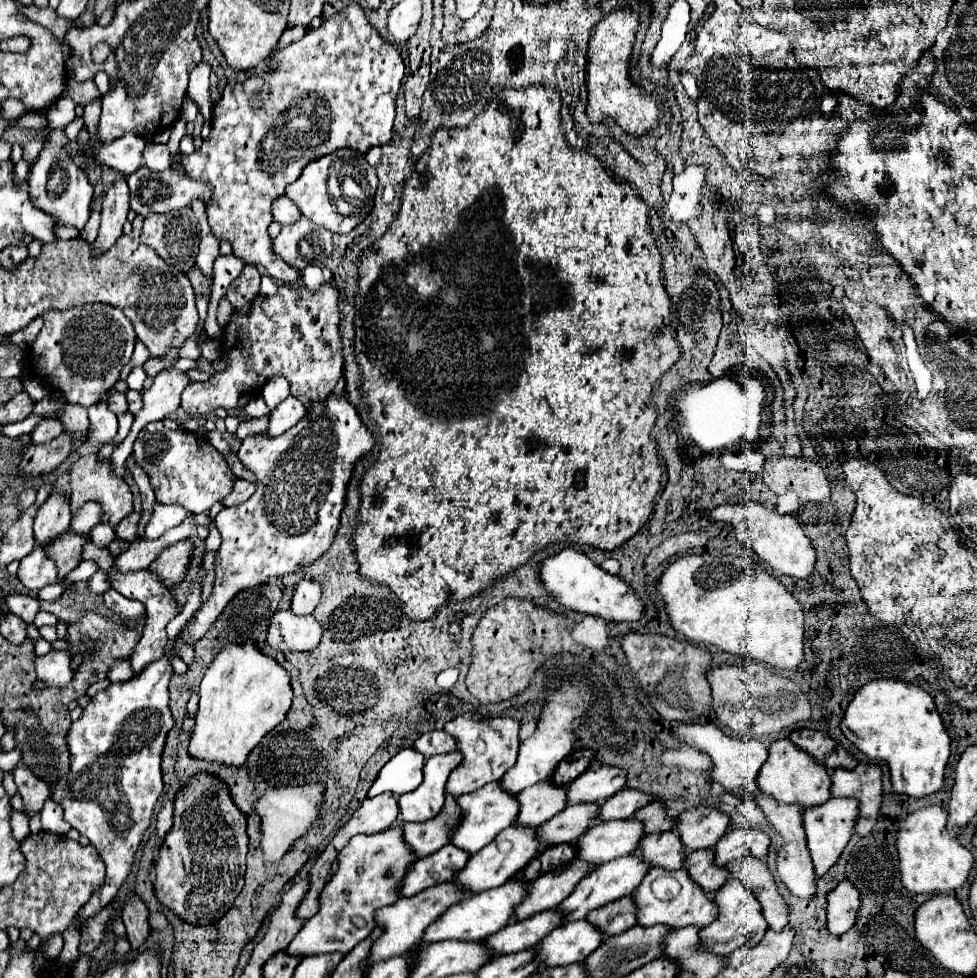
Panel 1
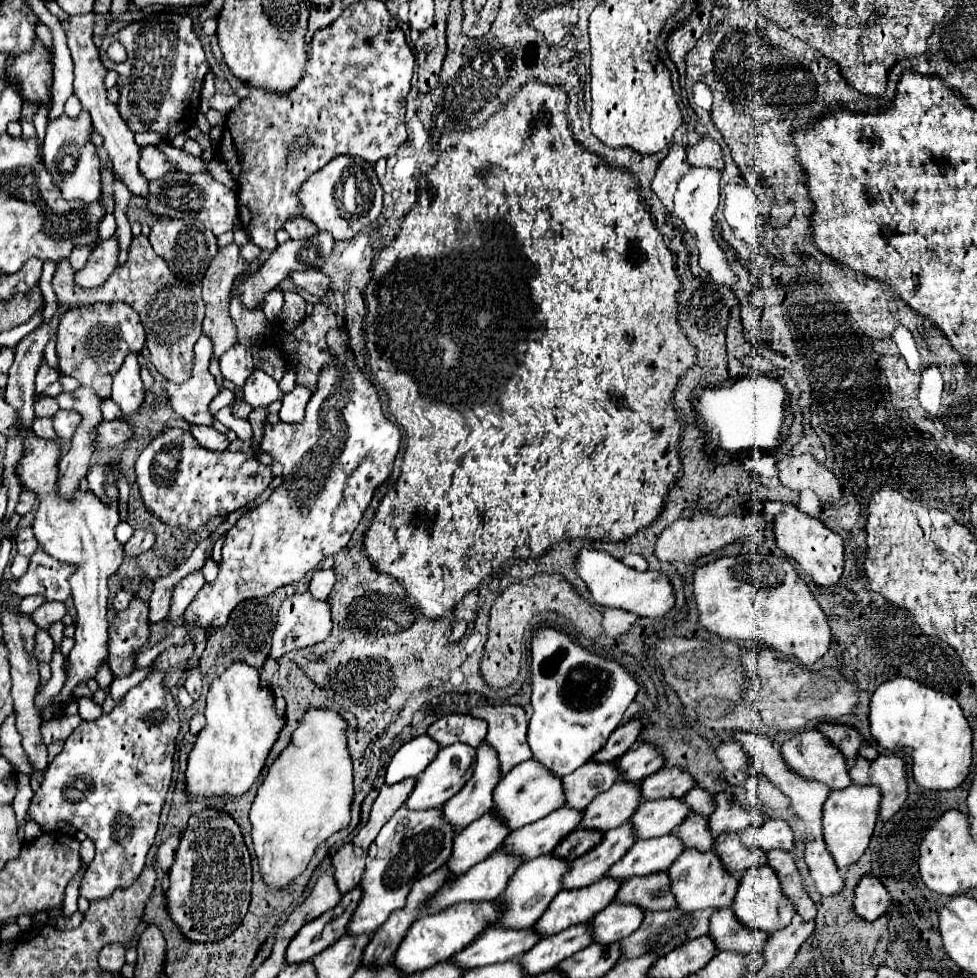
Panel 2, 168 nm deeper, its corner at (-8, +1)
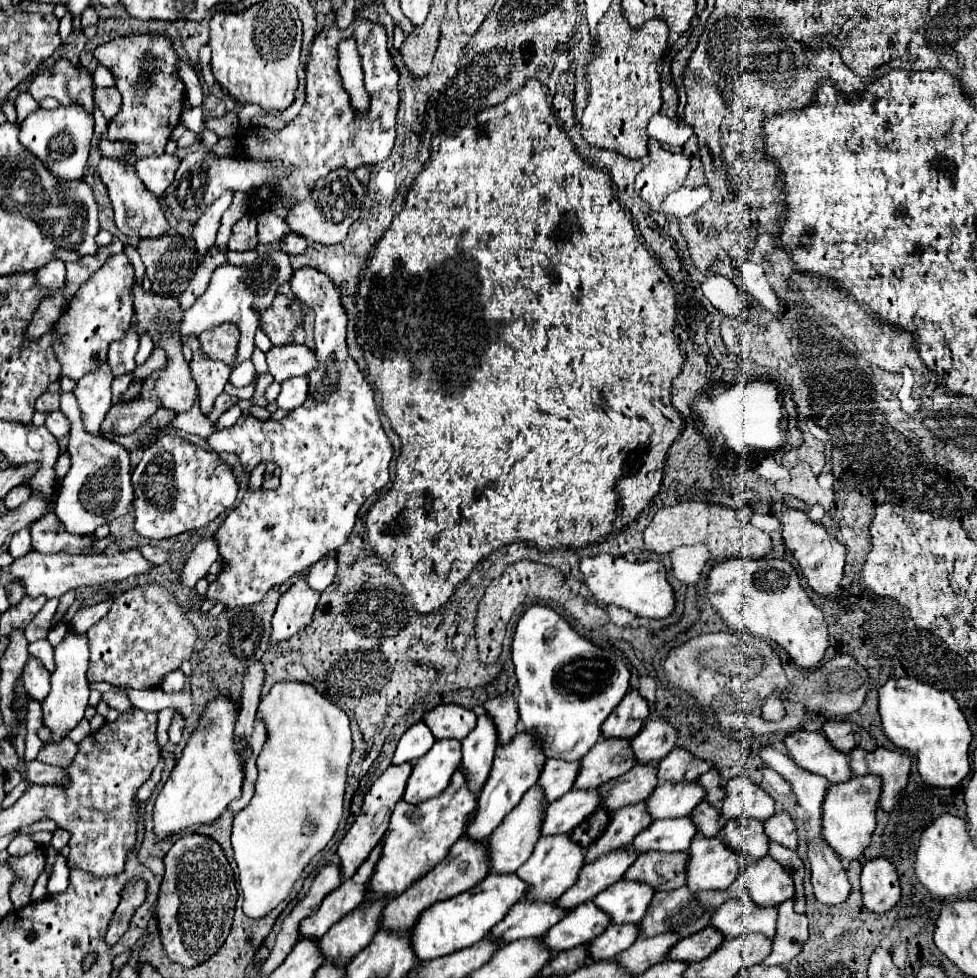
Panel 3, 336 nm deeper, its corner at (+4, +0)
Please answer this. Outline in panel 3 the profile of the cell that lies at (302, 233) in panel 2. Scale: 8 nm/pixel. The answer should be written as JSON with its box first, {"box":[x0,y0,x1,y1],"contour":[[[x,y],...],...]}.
{"box":[281,232,307,256],"contour":[[[289,232],[289,234],[281,240],[281,250],[291,252],[293,256],[297,256],[297,254],[301,254],[301,252],[307,250],[307,240],[305,240],[303,236],[295,234],[295,232]]]}

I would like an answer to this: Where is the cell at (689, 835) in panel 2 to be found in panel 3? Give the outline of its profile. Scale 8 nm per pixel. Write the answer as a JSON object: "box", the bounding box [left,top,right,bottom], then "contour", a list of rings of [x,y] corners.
{"box":[689,802,721,838],"contour":[[[699,802],[699,804],[695,806],[695,810],[691,812],[689,818],[691,818],[693,824],[697,826],[697,832],[701,832],[701,834],[707,836],[707,838],[717,836],[719,830],[721,830],[721,826],[717,824],[717,820],[721,818],[721,816],[719,816],[719,810],[713,808],[713,806],[707,804],[707,802]]]}

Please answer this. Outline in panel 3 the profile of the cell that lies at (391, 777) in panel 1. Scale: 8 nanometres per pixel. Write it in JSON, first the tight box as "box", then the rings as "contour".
{"box":[393,722,435,764],"contour":[[[423,722],[413,724],[399,740],[395,756],[393,756],[393,764],[403,764],[403,762],[415,762],[421,756],[425,756],[431,746],[433,746],[435,738],[431,736],[429,728]]]}

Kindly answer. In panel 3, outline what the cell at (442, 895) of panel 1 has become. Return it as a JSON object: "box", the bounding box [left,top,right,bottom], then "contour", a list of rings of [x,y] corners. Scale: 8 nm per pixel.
{"box":[485,786,545,874],"contour":[[[535,786],[519,806],[505,816],[503,824],[495,828],[495,832],[487,838],[485,848],[487,848],[487,858],[489,858],[489,872],[493,874],[515,874],[515,870],[531,856],[535,842],[539,840],[539,816],[543,816],[545,808],[539,808],[539,792],[535,792]]]}

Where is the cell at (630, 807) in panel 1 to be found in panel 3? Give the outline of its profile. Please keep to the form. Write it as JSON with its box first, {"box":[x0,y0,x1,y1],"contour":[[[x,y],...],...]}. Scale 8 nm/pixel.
{"box":[657,750,711,782],"contour":[[[671,750],[657,766],[659,782],[693,782],[707,770],[711,770],[711,762],[697,760],[687,750]]]}

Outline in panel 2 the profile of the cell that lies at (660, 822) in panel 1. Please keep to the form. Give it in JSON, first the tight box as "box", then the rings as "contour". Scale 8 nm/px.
{"box":[685,787,715,815],"contour":[[[693,787],[687,795],[685,801],[691,805],[693,813],[703,813],[703,815],[711,815],[711,811],[715,811],[715,801],[713,795],[701,787]]]}

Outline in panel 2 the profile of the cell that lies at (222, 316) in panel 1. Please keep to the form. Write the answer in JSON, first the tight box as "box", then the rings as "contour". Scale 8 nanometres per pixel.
{"box":[165,335,219,425],"contour":[[[201,335],[195,343],[195,365],[191,371],[191,379],[177,385],[165,381],[167,399],[173,411],[183,417],[189,425],[213,425],[213,415],[209,411],[211,399],[219,393],[213,375],[209,373],[211,361],[211,339]]]}

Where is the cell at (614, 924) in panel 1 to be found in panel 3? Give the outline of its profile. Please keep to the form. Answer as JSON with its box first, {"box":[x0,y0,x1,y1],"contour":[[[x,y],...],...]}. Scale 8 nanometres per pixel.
{"box":[623,852,687,892],"contour":[[[647,852],[647,856],[639,856],[629,866],[623,878],[633,882],[645,882],[655,892],[675,890],[685,884],[685,864],[687,852]]]}

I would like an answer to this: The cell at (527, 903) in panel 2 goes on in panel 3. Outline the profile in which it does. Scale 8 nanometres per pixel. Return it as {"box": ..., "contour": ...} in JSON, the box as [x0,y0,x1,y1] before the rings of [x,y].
{"box":[515,836,583,902],"contour":[[[541,836],[529,860],[515,874],[529,884],[529,892],[523,896],[523,900],[555,902],[555,898],[559,898],[567,888],[571,888],[581,868],[583,868],[583,850],[577,844],[571,844],[567,836]]]}

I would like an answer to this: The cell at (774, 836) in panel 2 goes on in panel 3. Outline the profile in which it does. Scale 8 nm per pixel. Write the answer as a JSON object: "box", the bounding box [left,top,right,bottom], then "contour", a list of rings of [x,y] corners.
{"box":[765,812,797,850],"contour":[[[787,812],[773,814],[769,820],[765,820],[765,836],[771,842],[777,842],[789,850],[797,848],[797,836],[795,836],[795,824]]]}

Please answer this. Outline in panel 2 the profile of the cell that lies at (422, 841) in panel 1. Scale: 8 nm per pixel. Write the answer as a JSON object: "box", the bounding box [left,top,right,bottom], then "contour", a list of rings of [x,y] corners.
{"box":[443,743,499,831],"contour":[[[481,743],[477,747],[471,779],[443,805],[443,815],[455,827],[455,831],[463,831],[469,823],[491,809],[491,795],[499,779],[499,759],[495,751],[487,747],[487,743]]]}

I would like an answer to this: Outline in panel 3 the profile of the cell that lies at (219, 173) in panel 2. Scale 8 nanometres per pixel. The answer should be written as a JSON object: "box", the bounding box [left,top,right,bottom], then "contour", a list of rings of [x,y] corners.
{"box":[133,154,181,198],"contour":[[[163,154],[163,156],[139,158],[133,164],[133,168],[135,168],[137,176],[141,178],[141,182],[145,184],[145,188],[161,198],[163,192],[167,190],[167,184],[171,184],[179,164],[181,164],[179,156]]]}

